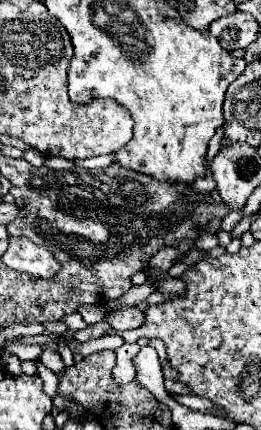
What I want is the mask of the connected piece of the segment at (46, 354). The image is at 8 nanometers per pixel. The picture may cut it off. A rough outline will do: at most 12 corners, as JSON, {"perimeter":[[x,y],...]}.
{"perimeter":[[42,346],[40,360],[52,372],[64,366],[60,354]]}

